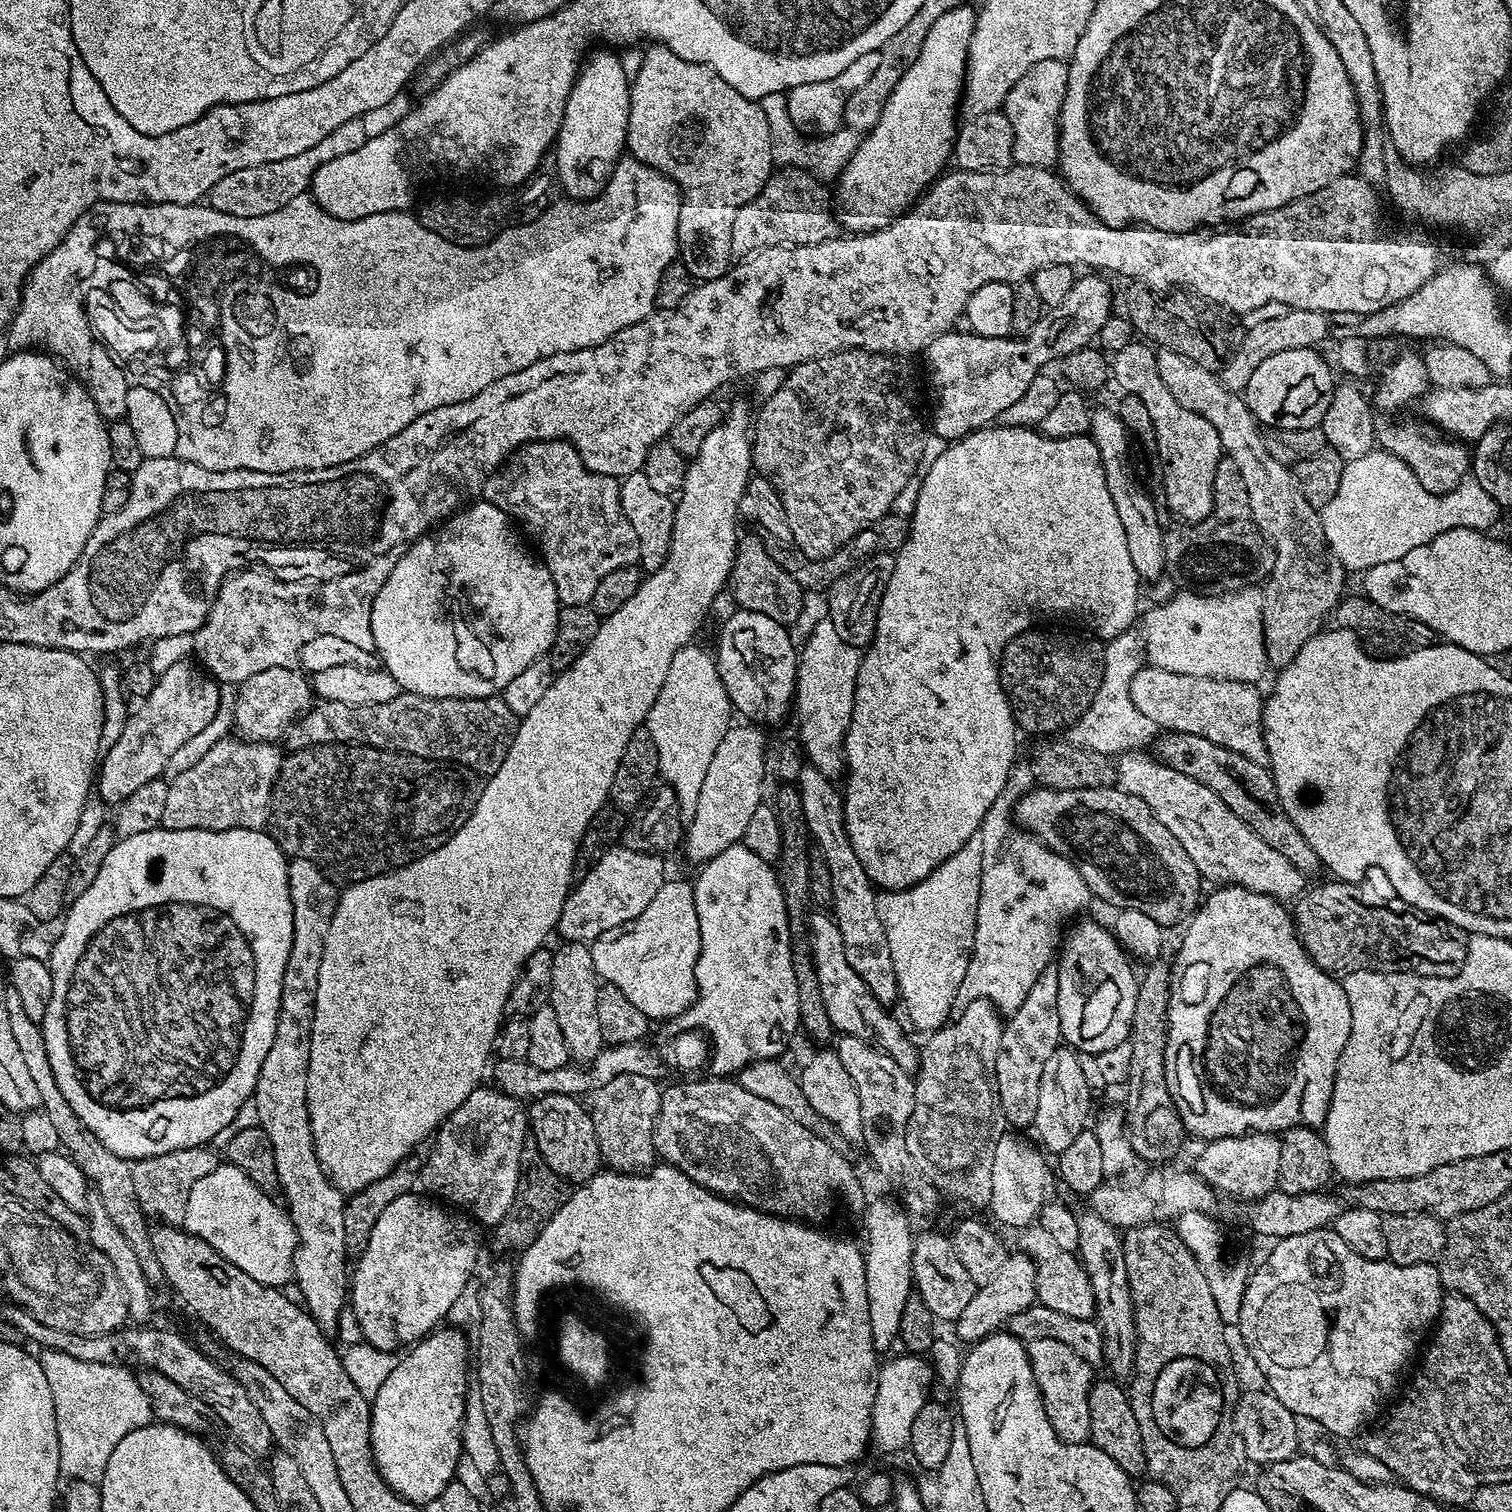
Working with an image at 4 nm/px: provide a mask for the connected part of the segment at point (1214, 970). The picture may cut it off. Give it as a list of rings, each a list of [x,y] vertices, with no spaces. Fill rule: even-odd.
[[[1220,886],[1215,889],[1217,892],[1212,897],[1205,899],[1201,903],[1198,911],[1191,917],[1188,929],[1184,932],[1184,941],[1180,944],[1180,953],[1176,956],[1176,964],[1171,965],[1172,969],[1172,993],[1170,994],[1170,1006],[1168,1007],[1168,1041],[1166,1042],[1166,1054],[1164,1061],[1166,1062],[1166,1076],[1168,1089],[1176,1103],[1176,1109],[1180,1111],[1180,1117],[1184,1123],[1185,1129],[1189,1133],[1192,1132],[1196,1136],[1204,1136],[1205,1141],[1220,1140],[1223,1136],[1247,1136],[1250,1132],[1267,1132],[1269,1134],[1280,1134],[1289,1128],[1297,1126],[1320,1126],[1328,1119],[1328,1108],[1332,1105],[1332,1091],[1336,1086],[1336,1071],[1340,1065],[1340,1059],[1344,1053],[1344,1047],[1348,1041],[1348,1035],[1352,1033],[1352,1011],[1350,1010],[1350,1002],[1348,996],[1344,992],[1344,985],[1337,977],[1323,972],[1316,965],[1315,961],[1308,956],[1307,949],[1300,943],[1300,938],[1294,923],[1294,916],[1291,911],[1288,912],[1283,908],[1281,901],[1275,896],[1267,896],[1266,894],[1258,894],[1249,888],[1238,888],[1235,886]],[[1261,964],[1264,968],[1277,968],[1280,972],[1248,972],[1251,968],[1256,968]]]

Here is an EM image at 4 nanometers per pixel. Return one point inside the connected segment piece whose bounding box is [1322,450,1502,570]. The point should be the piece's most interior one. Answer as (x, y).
(1382, 510)

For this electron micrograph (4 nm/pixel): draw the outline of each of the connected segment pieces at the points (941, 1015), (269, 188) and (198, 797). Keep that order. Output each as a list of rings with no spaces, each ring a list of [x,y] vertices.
[[[980,834],[971,836],[953,856],[946,858],[946,862],[939,864],[913,888],[904,888],[900,892],[885,891],[880,900],[880,916],[888,928],[890,954],[894,958],[894,968],[899,976],[902,1004],[908,1007],[908,1016],[912,1019],[913,1026],[921,1028],[924,1034],[931,1034],[949,1023],[953,1015],[952,1003],[957,1003],[962,978],[966,978],[968,962],[972,958],[982,862],[986,851],[986,843],[984,844],[982,837]]]
[[[360,118],[342,122],[342,126],[326,134],[318,146],[310,146],[310,150],[294,154],[294,158],[282,158],[269,164],[250,164],[246,170],[226,172],[221,180],[216,180],[214,186],[208,189],[208,207],[235,216],[261,216],[286,206],[286,202],[309,191],[318,166],[326,166],[330,158],[342,158],[342,154],[350,154],[350,150],[358,150],[358,146],[367,142],[370,132],[364,129],[364,123]]]
[[[225,738],[206,748],[202,758],[191,761],[176,780],[170,783],[170,799],[162,821],[165,828],[209,828],[224,832],[228,828],[259,828],[269,823],[272,814],[272,797],[282,771],[282,756],[272,742],[257,742],[249,738]]]

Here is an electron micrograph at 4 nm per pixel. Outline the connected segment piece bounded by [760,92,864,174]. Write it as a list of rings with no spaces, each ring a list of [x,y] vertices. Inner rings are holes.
[[[783,92],[768,94],[760,101],[761,108],[770,122],[770,134],[772,138],[772,158],[779,167],[803,168],[818,174],[830,171],[838,174],[844,168],[846,162],[853,157],[854,151],[861,145],[863,133],[853,128],[842,126],[835,132],[809,134],[802,131],[789,114],[788,97]]]

